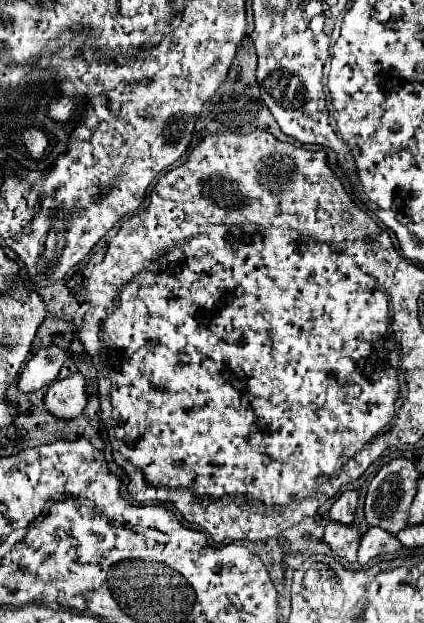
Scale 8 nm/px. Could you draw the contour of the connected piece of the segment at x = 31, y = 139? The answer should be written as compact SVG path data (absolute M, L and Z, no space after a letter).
M26 128L22 134L20 134L20 142L24 144L24 148L28 150L28 154L38 160L42 158L46 146L48 146L48 136L46 132L42 132L40 128Z

